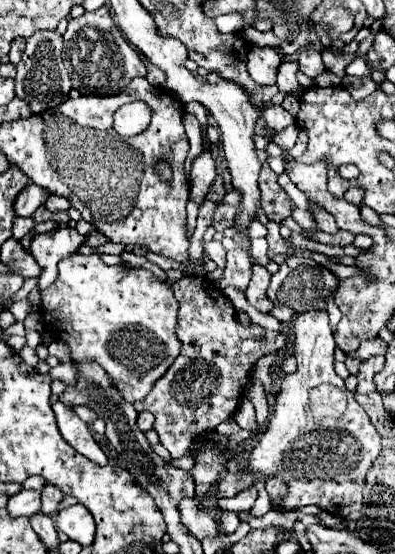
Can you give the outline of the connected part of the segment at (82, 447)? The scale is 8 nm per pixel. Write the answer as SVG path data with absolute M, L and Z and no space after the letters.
M56 402L56 404L52 404L52 410L56 414L60 434L64 436L64 440L76 452L80 452L82 456L86 456L94 464L108 464L108 458L102 452L102 448L96 444L90 428L88 428L88 424L82 422L70 406L64 406L62 402Z

